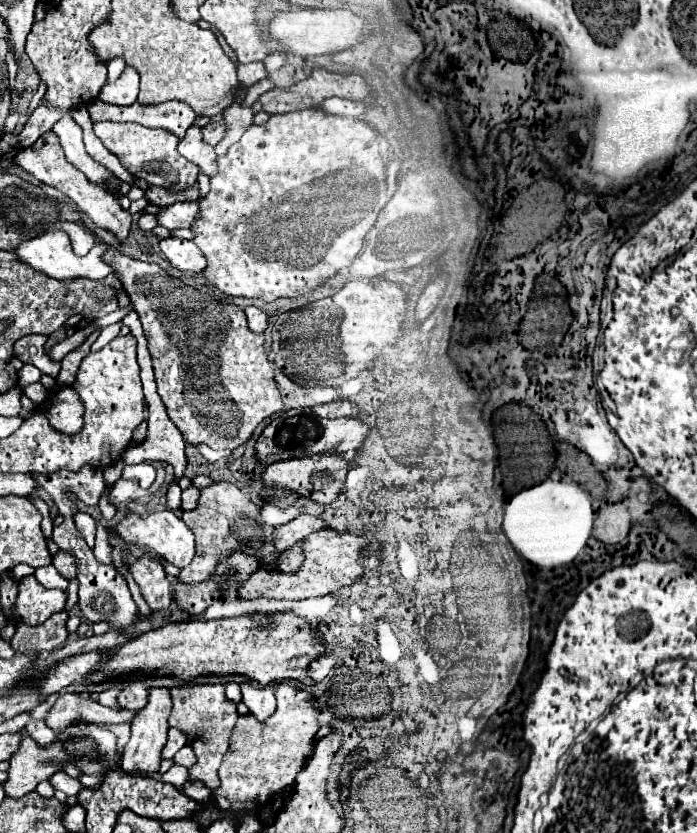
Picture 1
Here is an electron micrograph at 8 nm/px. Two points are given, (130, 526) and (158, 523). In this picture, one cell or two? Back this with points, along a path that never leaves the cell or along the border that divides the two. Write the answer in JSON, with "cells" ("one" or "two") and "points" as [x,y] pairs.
{"cells":"one","points":[[144,531]]}

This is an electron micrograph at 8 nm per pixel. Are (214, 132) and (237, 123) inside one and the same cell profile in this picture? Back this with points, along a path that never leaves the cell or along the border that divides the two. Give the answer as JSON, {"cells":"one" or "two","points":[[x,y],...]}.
{"cells":"two","points":[[215,148],[216,145],[226,137],[226,134],[228,132],[228,123],[224,120],[223,117]]}

